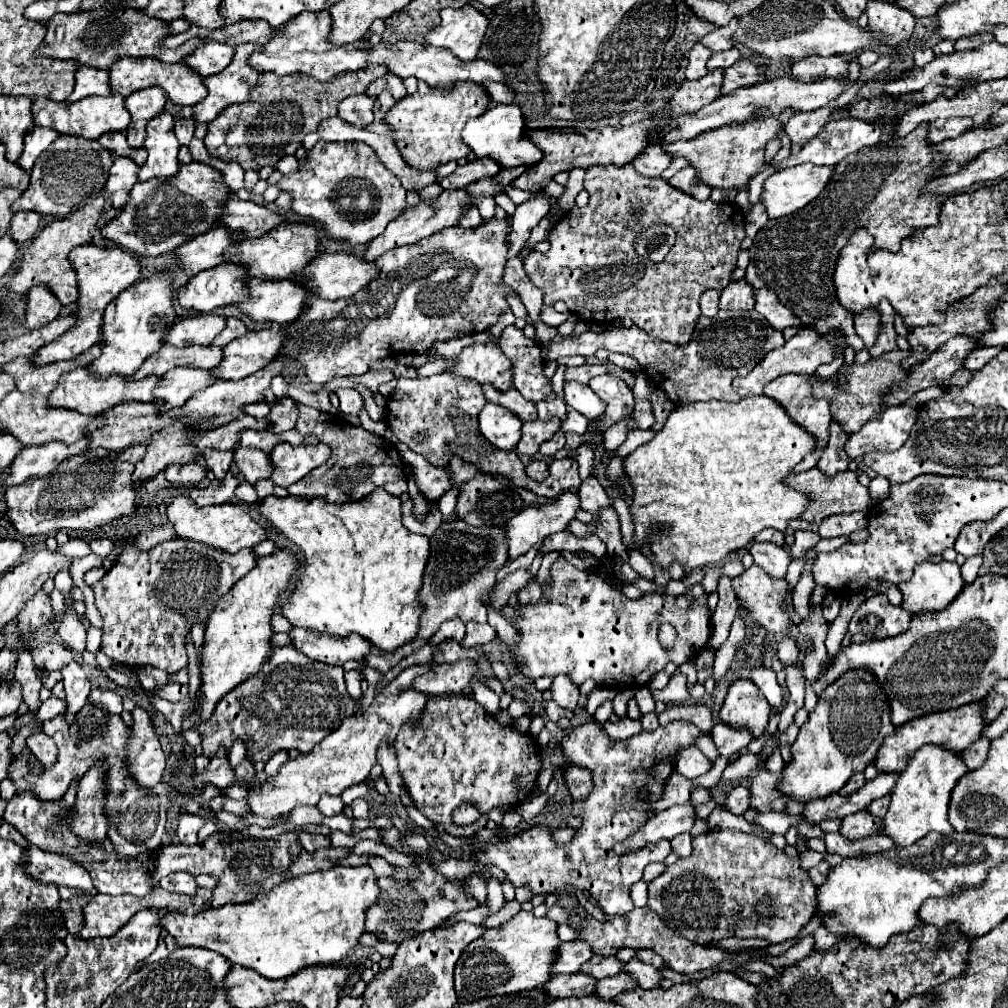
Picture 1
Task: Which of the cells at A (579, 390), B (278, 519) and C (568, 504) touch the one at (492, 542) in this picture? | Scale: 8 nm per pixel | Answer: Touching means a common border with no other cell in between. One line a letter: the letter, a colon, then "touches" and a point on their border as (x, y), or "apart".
A: apart
B: touches (419, 588)
C: touches (506, 543)

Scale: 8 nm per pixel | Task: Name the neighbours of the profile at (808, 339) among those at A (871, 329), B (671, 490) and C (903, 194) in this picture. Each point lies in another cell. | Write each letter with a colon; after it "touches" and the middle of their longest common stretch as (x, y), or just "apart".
A: apart
B: touches (752, 393)
C: touches (813, 329)

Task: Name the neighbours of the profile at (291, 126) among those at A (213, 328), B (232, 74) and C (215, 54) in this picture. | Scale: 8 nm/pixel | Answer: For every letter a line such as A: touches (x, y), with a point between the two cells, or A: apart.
A: apart
B: touches (237, 102)
C: apart

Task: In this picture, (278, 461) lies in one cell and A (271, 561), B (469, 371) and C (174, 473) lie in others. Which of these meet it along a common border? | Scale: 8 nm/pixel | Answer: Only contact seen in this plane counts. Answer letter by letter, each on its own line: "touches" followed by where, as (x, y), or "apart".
A: apart
B: apart
C: apart

